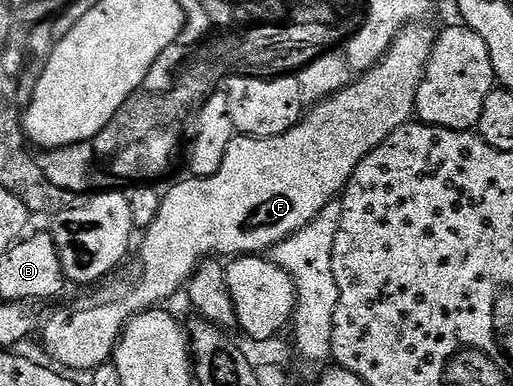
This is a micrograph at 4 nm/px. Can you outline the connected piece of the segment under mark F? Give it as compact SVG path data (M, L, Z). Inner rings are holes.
M410 23L394 37L393 42L389 44L389 49L381 57L380 61L371 69L366 69L356 79L350 81L346 89L340 89L333 97L328 97L325 101L316 102L312 106L313 109L302 116L301 121L294 129L287 131L278 137L242 137L234 136L233 141L227 147L227 155L223 155L223 163L219 167L219 171L215 171L215 175L210 177L193 177L189 181L181 181L178 185L173 185L169 190L164 190L161 198L161 206L155 215L155 219L149 224L148 229L144 230L141 241L141 278L133 285L133 290L126 297L121 297L118 301L105 301L102 305L89 305L86 309L77 309L74 313L57 313L48 318L43 325L43 334L45 333L45 345L49 348L49 353L58 361L58 366L69 369L97 369L100 365L108 366L113 356L113 350L117 347L117 340L120 339L125 325L129 318L135 313L144 313L146 309L151 309L165 303L168 297L173 297L177 293L177 288L184 286L192 277L193 272L197 270L197 264L204 261L206 257L214 255L225 255L221 253L229 253L228 255L261 255L266 251L272 250L283 239L290 237L295 231L299 231L303 227L307 227L307 223L311 223L323 211L323 207L327 207L331 202L338 200L345 192L345 184L351 179L351 175L355 171L355 167L359 167L359 163L371 151L375 151L375 147L379 147L379 143L383 143L383 139L387 139L387 135L394 133L399 127L410 124L411 118L414 116L417 108L417 89L421 85L421 80L425 74L427 63L431 59L431 51L433 44L437 41L438 30L432 29L426 23Z

